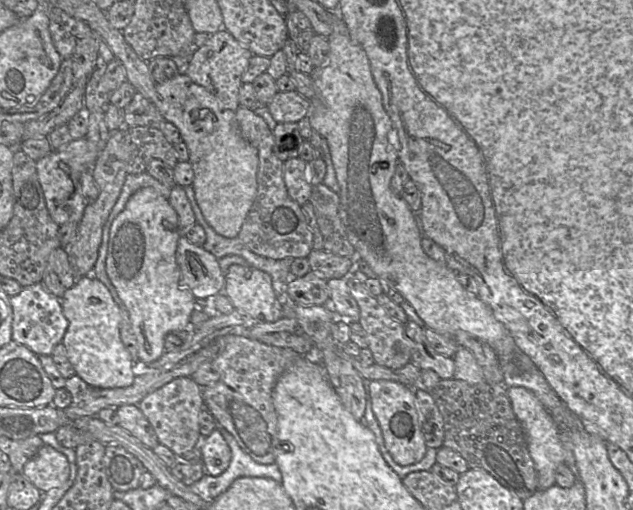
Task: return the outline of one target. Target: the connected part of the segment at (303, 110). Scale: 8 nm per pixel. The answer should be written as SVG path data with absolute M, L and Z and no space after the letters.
M297 91L277 92L267 107L277 123L298 123L308 116L311 102Z

